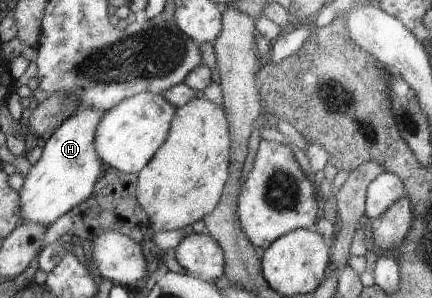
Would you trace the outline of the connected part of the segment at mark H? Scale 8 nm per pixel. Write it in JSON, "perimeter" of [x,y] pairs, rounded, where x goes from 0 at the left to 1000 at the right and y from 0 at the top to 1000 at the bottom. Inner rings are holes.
{"perimeter":[[[176,366],[164,393],[150,396],[102,460],[100,500],[88,540],[69,554],[42,648],[44,738],[109,758],[141,718],[204,664],[218,614],[236,584],[236,540],[215,490],[215,440],[245,372]]]}

